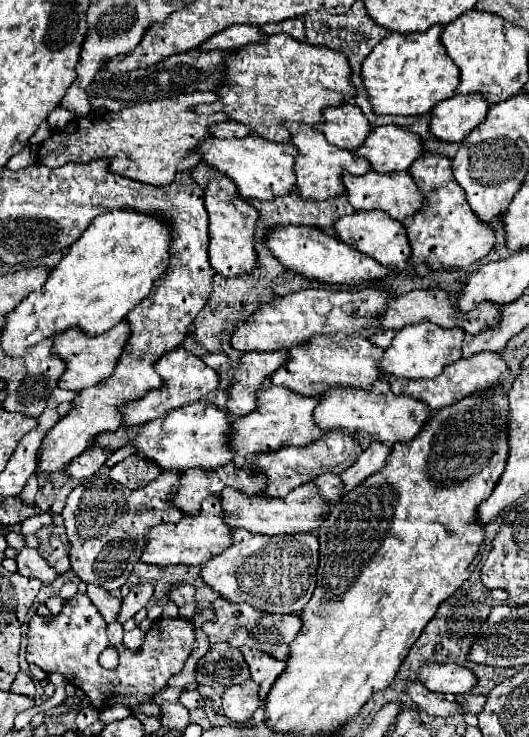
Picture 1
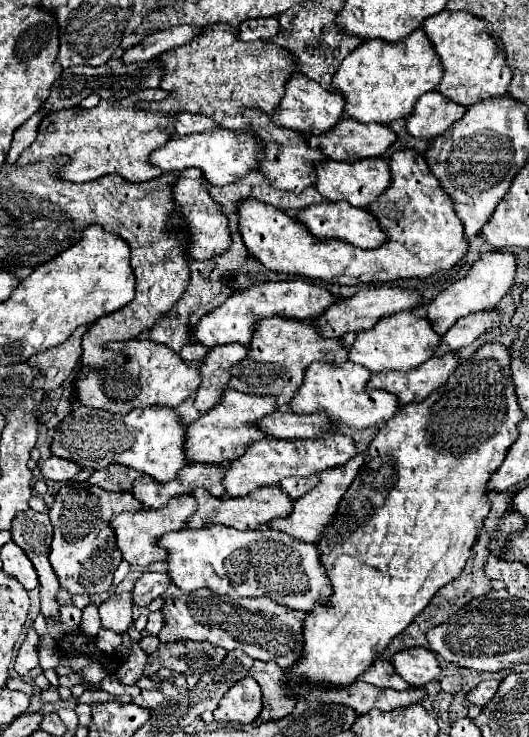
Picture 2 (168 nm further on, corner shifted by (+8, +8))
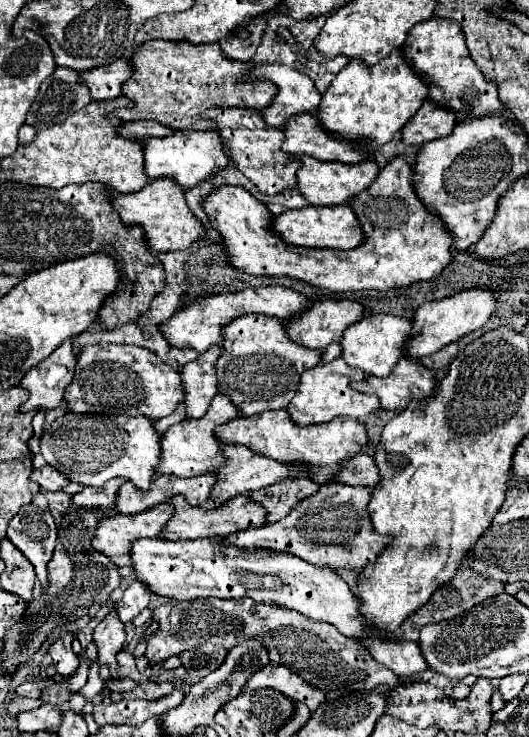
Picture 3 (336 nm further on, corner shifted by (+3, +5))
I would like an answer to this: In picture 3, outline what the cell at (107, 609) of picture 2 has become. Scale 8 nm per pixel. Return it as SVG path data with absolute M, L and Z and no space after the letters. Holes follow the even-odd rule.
M111 609L111 613L95 627L93 641L99 651L99 661L115 665L115 655L123 649L125 643L125 625L119 619L117 609Z

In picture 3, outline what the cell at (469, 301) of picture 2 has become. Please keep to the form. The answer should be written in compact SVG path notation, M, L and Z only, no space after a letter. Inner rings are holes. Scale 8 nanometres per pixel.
M471 287L461 291L459 295L453 297L445 297L439 301L431 301L431 303L423 303L413 319L413 333L411 333L411 349L407 349L409 357L423 357L423 355L433 355L435 351L439 351L441 347L449 345L451 341L461 339L463 335L481 329L487 319L491 317L491 313L497 309L499 303L499 293L491 291L487 287Z

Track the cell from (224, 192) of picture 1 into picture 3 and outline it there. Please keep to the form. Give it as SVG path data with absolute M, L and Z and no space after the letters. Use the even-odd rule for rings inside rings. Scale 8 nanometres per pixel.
M169 177L155 179L153 183L147 183L139 193L127 193L113 197L113 207L119 211L123 223L127 225L141 225L147 233L149 247L157 253L169 253L177 249L187 249L195 241L199 241L205 235L203 223L193 215L185 201L185 189L177 185Z

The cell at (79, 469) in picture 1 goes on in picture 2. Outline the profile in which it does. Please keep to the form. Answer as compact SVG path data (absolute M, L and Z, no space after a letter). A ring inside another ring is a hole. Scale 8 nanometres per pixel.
M48 458L42 468L40 468L40 474L48 480L54 480L54 482L66 482L66 480L72 480L76 474L78 474L78 464L74 462L68 462L68 460L62 460L62 458Z

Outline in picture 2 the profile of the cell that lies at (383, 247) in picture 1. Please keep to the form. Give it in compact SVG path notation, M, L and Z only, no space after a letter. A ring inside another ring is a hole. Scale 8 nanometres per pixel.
M322 202L322 204L312 204L304 210L298 212L296 220L310 228L310 232L316 236L316 238L338 238L342 242L348 242L352 246L358 246L358 248L376 248L380 244L384 244L386 240L386 234L382 234L382 228L378 226L378 222L362 208L354 208L350 206L348 202Z

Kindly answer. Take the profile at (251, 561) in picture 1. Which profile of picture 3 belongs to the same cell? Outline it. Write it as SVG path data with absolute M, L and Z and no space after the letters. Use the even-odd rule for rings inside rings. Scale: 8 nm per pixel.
M205 537L205 539L193 539L193 541L169 541L169 539L139 539L131 547L131 559L133 559L133 569L135 577L143 581L153 593L177 599L177 601L191 601L197 597L219 597L219 599L243 599L251 597L257 603L269 603L269 605L279 605L287 609L295 609L311 619L333 623L339 631L343 631L351 639L361 639L363 645L369 649L375 661L387 665L397 677L409 679L415 673L423 673L429 669L419 645L415 641L401 641L393 643L387 641L385 637L371 633L367 627L361 625L361 617L357 613L357 597L351 593L347 583L329 567L319 567L309 561L303 561L301 557L295 557L285 551L277 549L237 549L233 545L225 545L221 537Z

